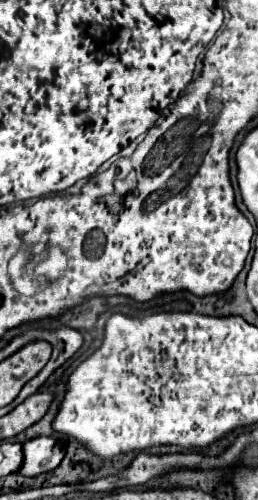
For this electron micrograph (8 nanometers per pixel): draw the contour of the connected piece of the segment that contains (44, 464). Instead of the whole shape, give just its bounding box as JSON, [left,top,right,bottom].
[20,437,66,477]

